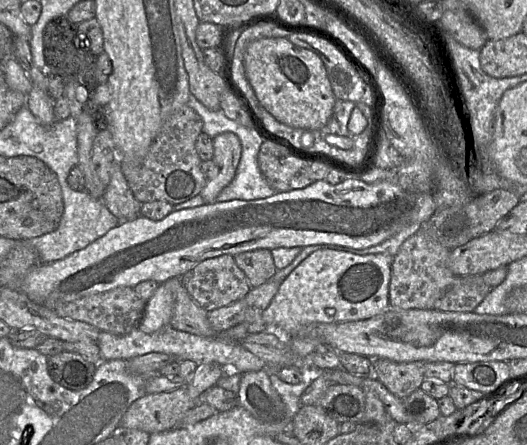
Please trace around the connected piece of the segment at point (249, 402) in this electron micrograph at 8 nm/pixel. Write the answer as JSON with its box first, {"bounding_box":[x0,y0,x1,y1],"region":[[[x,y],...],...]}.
{"bounding_box":[238,370,287,422],"region":[[[264,370],[241,374],[238,404],[262,422],[280,422],[287,417],[286,406]]]}

